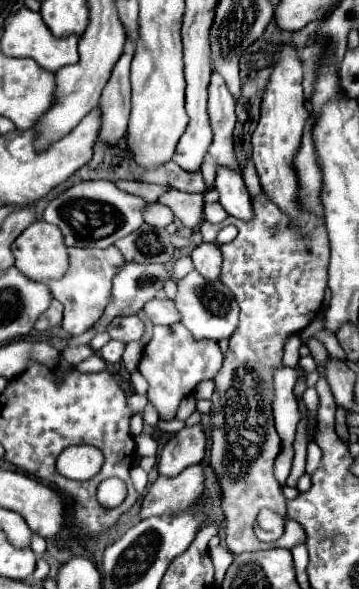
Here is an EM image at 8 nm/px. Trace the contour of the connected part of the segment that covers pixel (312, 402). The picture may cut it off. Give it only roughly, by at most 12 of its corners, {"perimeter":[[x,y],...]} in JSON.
{"perimeter":[[316,388],[304,392],[306,408],[316,416],[318,392]]}

